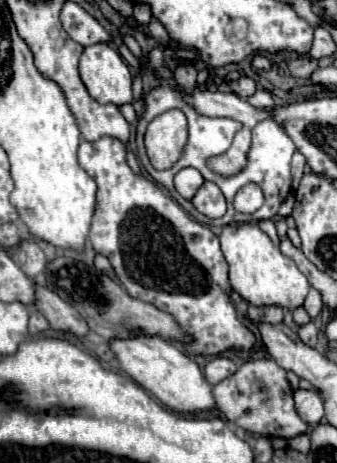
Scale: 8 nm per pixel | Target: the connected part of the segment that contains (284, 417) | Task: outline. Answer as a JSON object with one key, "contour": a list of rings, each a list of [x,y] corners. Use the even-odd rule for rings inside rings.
{"contour":[[[272,358],[264,360],[248,360],[244,362],[234,376],[212,386],[216,408],[226,416],[228,422],[244,428],[254,436],[270,436],[270,438],[294,438],[308,430],[308,424],[298,416],[294,408],[292,388],[286,380],[286,370],[278,366]]]}

